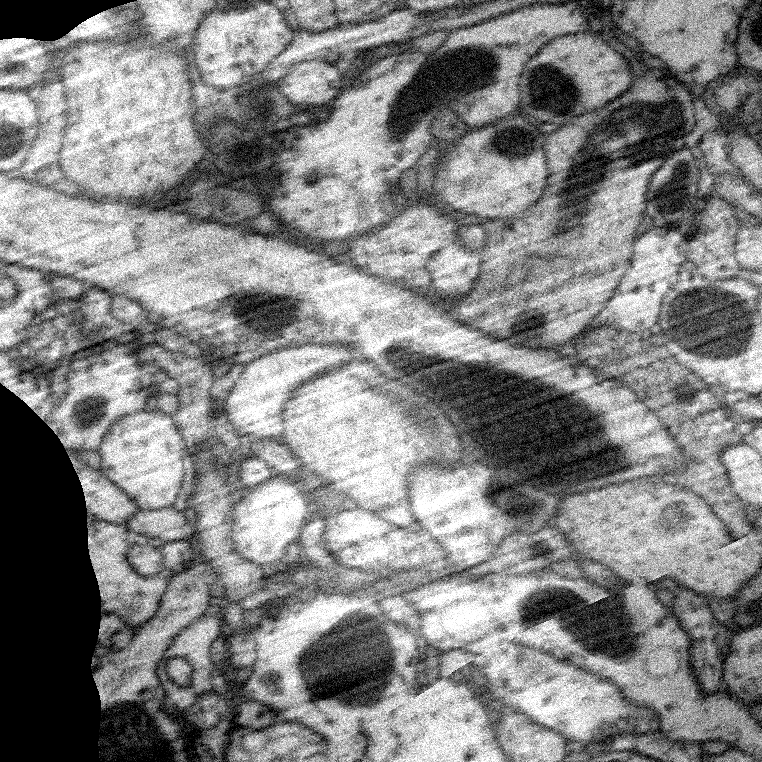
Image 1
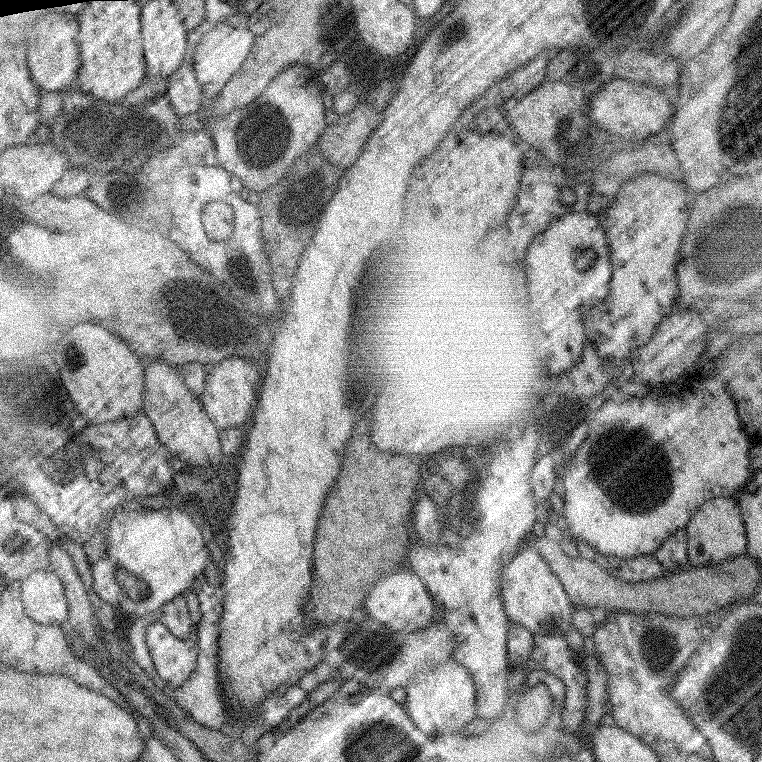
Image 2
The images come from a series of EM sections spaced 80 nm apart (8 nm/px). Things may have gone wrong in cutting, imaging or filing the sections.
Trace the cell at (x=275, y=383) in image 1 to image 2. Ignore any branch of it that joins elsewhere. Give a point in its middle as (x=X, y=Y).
(x=400, y=601)

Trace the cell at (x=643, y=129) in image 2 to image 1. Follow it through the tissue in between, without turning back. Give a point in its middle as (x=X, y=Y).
(x=758, y=664)

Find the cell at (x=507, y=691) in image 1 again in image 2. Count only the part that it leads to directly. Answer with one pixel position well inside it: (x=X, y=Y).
(x=643, y=228)

